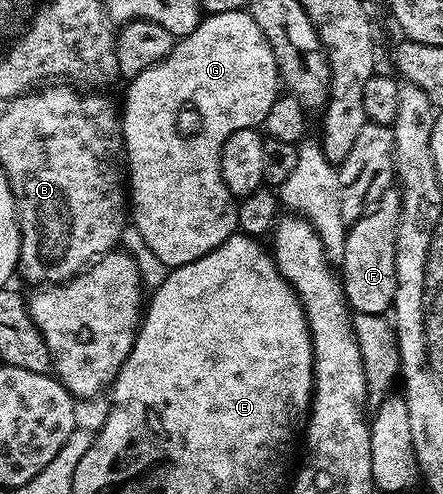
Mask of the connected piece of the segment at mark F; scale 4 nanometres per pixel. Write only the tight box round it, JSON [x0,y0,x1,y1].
[341,189,403,315]

